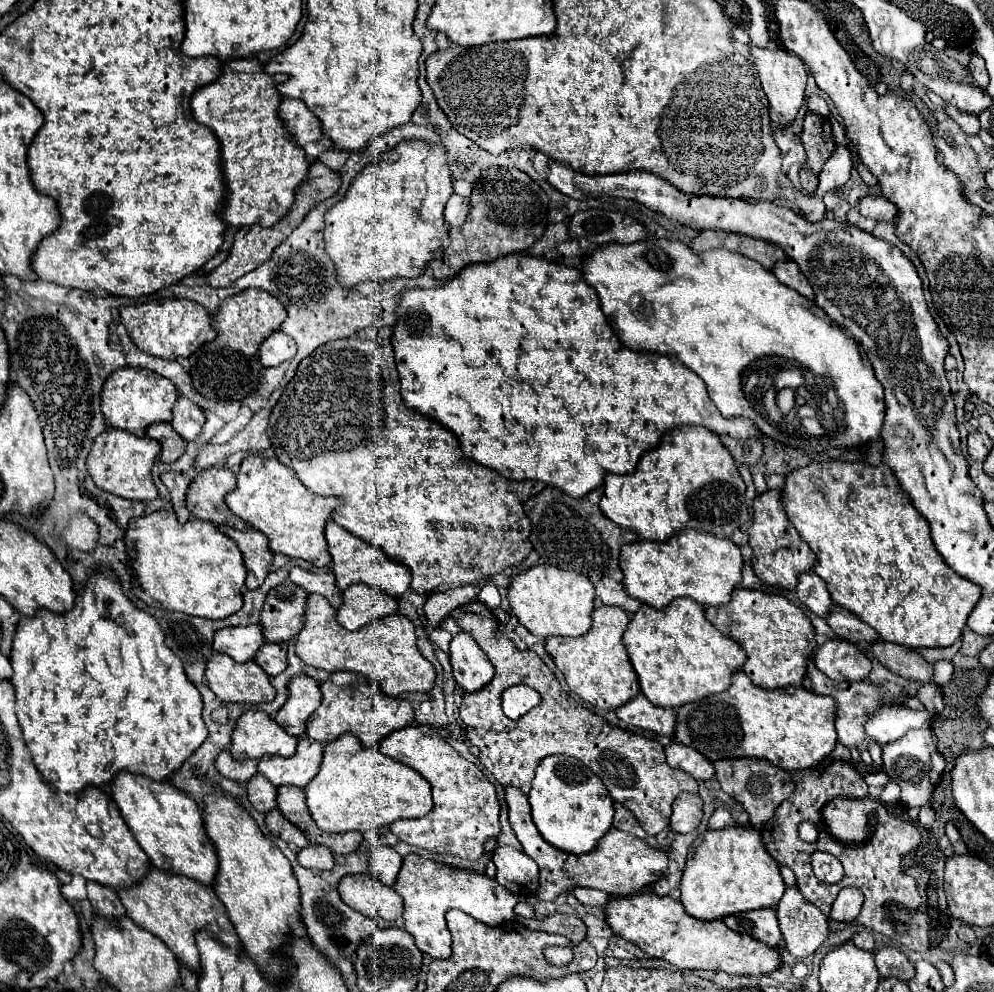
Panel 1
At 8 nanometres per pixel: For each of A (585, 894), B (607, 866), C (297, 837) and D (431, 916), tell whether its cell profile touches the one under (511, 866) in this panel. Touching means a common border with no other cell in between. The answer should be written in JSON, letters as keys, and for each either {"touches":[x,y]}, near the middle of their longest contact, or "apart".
{"A":"apart","B":{"touches":[537,866]},"C":"apart","D":{"touches":[508,889]}}

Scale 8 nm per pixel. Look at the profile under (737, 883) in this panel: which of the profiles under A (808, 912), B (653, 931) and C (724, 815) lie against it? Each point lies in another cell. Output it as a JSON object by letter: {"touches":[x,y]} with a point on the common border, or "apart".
{"A":{"touches":[781,897]},"B":{"touches":[697,917]},"C":{"touches":[721,828]}}

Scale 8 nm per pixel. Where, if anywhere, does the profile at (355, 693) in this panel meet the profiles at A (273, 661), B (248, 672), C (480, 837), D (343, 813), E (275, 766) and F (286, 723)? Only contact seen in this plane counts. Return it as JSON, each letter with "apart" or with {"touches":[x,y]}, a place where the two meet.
{"A":"apart","B":"apart","C":{"touches":[390,733]},"D":{"touches":[356,737]},"E":{"touches":[314,739]},"F":{"touches":[315,709]}}

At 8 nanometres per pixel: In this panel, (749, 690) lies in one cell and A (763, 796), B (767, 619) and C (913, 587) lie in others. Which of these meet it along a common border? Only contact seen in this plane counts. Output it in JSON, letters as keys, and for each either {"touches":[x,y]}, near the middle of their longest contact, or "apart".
{"A":{"touches":[756,757]},"B":{"touches":[766,687]},"C":"apart"}

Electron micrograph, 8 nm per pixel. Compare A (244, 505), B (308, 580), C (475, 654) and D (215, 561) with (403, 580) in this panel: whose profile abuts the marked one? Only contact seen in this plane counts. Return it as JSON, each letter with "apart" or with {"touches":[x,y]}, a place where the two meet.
{"A":{"touches":[326,542]},"B":{"touches":[335,579]},"C":"apart","D":"apart"}

